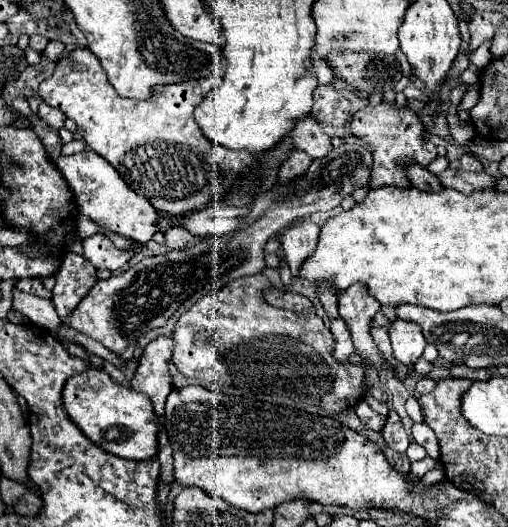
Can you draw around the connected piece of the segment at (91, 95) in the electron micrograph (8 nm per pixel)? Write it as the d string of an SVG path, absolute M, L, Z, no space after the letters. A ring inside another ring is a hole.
M73 49L67 57L57 61L55 73L39 85L37 95L47 105L61 109L65 117L73 119L77 123L77 133L87 141L89 149L107 159L131 189L137 181L131 179L133 157L139 169L137 173L141 173L141 197L149 199L157 211L181 213L205 207L217 193L225 195L239 173L257 163L251 153L231 151L205 139L205 133L193 119L193 109L219 81L221 77L193 79L159 87L151 101L125 99L109 87L101 63L89 49Z

